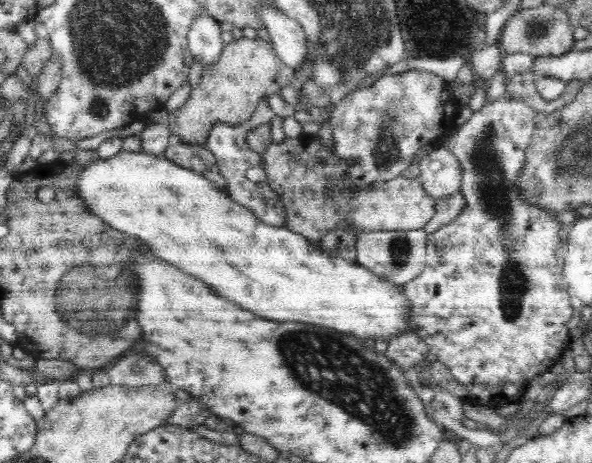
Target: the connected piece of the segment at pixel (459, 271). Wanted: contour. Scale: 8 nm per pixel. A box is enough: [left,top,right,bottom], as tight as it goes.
[401,94,574,410]

